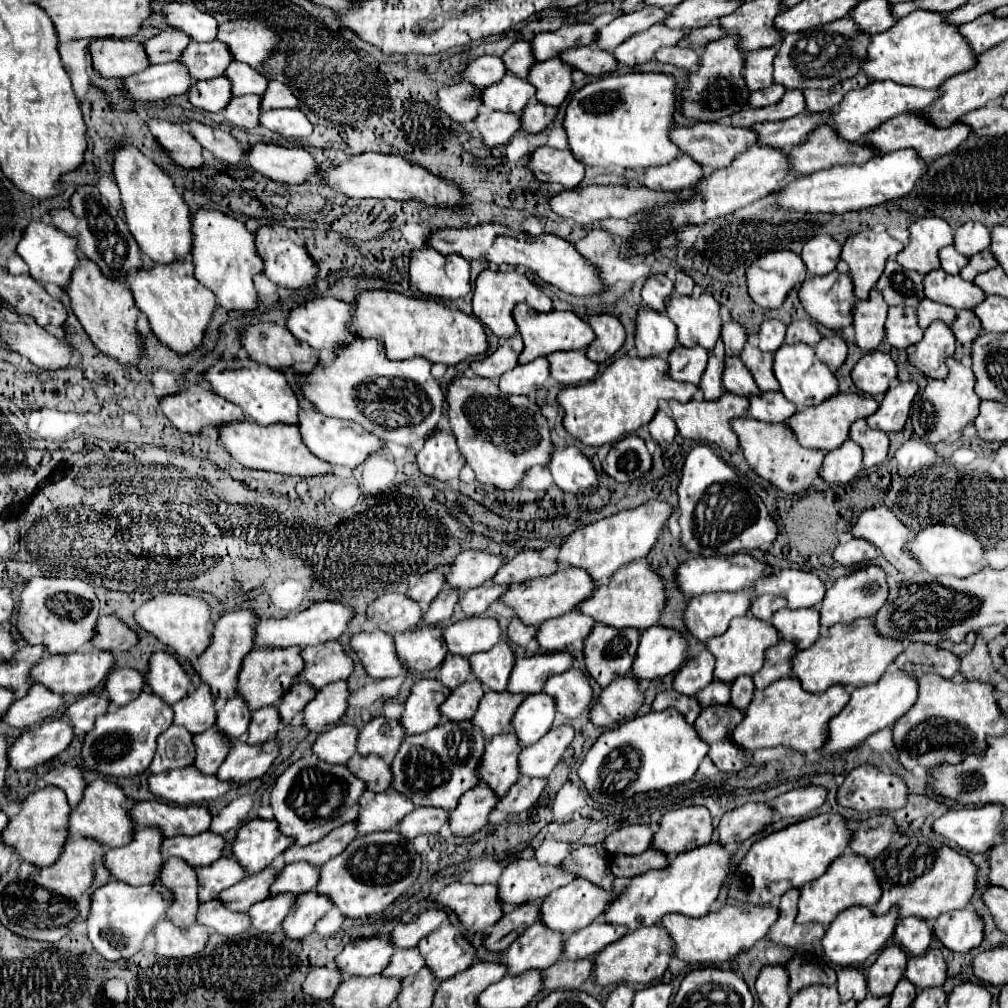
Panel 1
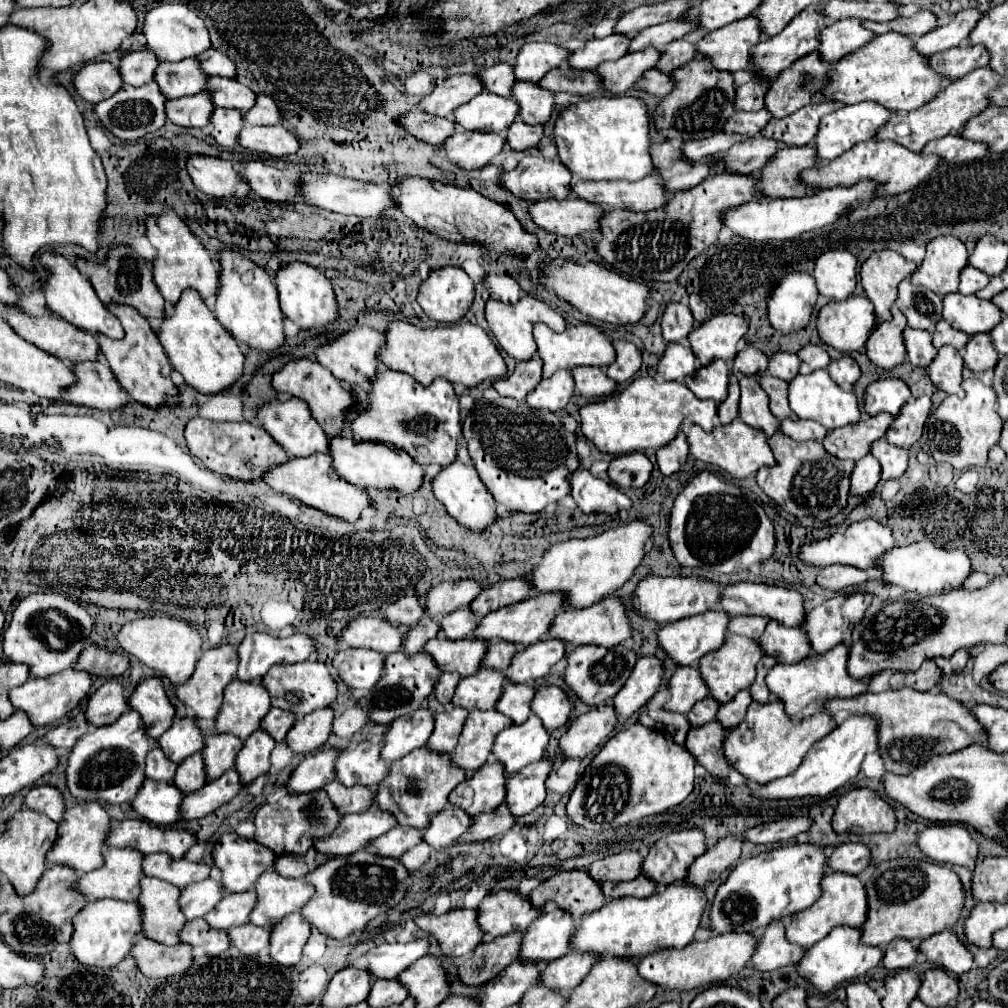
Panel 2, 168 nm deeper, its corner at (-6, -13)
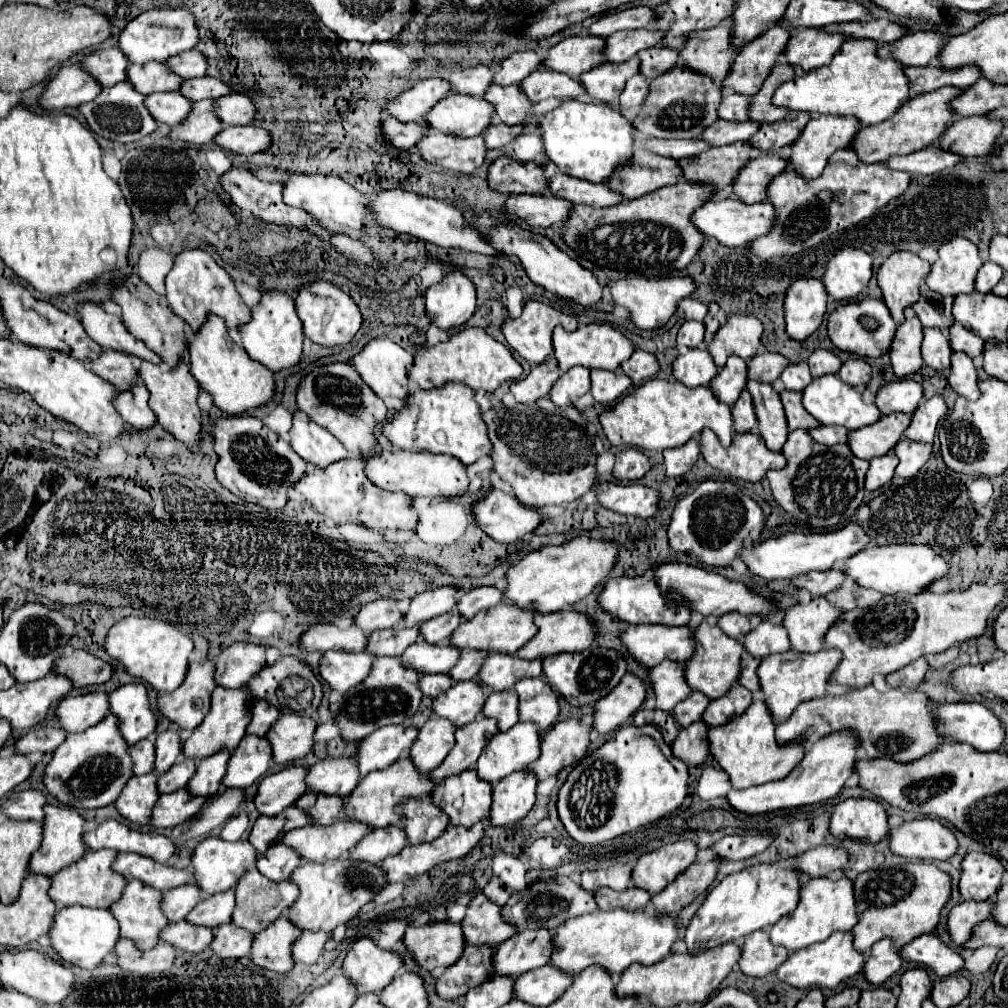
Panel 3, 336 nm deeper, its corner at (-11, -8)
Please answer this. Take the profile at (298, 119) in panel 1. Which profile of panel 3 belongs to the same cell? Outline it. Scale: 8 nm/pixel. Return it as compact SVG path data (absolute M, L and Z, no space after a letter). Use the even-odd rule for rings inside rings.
M252 125L224 127L214 137L214 143L238 155L252 155L258 151L266 151L270 147L270 135L268 131L260 127L252 127Z

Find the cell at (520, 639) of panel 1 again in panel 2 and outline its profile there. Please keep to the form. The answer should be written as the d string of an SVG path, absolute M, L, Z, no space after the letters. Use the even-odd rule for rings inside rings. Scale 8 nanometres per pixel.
M503 640L491 642L483 658L483 666L507 670L507 664L511 664L511 656L515 654L515 650L517 650L517 644L503 644Z

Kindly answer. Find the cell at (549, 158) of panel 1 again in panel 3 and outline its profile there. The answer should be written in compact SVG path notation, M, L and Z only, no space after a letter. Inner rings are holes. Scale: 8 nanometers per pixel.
M496 157L488 167L488 185L504 195L548 193L544 169L536 163L518 163L512 157Z

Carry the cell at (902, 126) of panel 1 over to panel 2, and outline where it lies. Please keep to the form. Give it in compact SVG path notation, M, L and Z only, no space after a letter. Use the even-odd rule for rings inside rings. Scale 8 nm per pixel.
M867 140L851 148L849 152L841 154L839 158L831 160L829 164L821 164L821 168L811 168L803 172L803 182L807 182L813 188L833 188L833 186L851 186L859 180L875 180L881 188L879 192L883 196L893 196L905 190L915 188L923 178L927 178L935 168L939 166L939 156L935 154L923 154L923 152L911 152L909 148L903 148L901 144L895 144L893 140Z

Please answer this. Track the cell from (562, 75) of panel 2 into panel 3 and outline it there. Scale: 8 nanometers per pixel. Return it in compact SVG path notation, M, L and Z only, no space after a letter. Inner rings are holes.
M538 69L520 81L520 89L524 91L524 95L528 95L528 99L532 99L532 103L538 103L550 97L576 99L578 95L584 93L584 87L580 85L582 85L580 81L550 69Z

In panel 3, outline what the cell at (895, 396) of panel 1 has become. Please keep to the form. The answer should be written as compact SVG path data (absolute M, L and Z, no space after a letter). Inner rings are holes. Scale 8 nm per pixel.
M932 397L924 401L912 415L910 427L904 431L904 437L912 441L922 441L922 443L932 443L936 435L938 421L948 413L946 401L942 397Z

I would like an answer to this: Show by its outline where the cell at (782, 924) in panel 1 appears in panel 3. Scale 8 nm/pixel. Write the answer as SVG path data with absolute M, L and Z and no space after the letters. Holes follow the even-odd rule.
M754 931L748 935L740 949L740 971L750 977L764 977L776 971L776 967L788 957L788 951L784 947L772 947L768 933L764 931Z

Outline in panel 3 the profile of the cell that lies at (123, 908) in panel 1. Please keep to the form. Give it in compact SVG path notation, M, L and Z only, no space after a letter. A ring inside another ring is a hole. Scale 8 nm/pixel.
M72 905L56 911L48 937L50 937L52 949L60 955L64 963L70 963L82 969L94 969L108 953L112 953L116 941L120 939L120 929L110 909L90 909L90 907Z

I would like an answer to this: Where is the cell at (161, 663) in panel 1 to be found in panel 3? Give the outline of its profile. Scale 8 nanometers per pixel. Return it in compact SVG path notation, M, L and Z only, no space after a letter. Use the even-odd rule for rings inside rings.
M130 683L108 693L110 713L120 721L120 733L126 743L138 743L154 733L156 715L150 709L146 687L140 683Z

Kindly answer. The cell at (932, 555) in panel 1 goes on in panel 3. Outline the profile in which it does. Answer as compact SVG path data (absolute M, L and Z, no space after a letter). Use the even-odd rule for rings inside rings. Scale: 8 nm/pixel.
M872 545L852 555L852 559L846 559L842 571L846 577L852 577L854 583L864 589L876 589L882 595L898 595L920 593L922 587L928 587L932 581L948 573L948 563L926 545Z

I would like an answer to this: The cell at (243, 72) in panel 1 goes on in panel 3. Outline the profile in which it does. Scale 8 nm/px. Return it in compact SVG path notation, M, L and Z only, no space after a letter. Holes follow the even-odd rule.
M200 77L200 79L188 79L180 83L180 93L192 101L198 101L198 99L216 99L222 95L230 95L232 89L224 85L220 79Z

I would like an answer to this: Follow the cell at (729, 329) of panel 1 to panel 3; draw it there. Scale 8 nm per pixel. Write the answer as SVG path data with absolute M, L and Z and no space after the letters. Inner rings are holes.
M758 353L748 363L748 377L760 383L772 383L780 377L780 371L784 371L784 367L788 367L788 359L780 353Z

